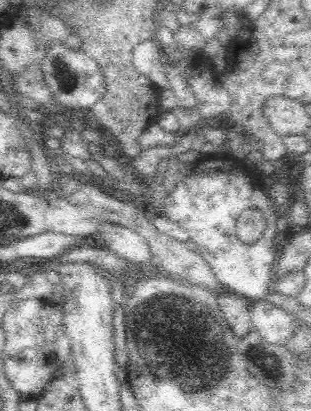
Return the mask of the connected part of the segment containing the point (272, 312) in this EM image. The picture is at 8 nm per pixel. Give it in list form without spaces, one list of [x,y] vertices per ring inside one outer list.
[[[265,300],[252,301],[250,324],[267,344],[284,346],[295,331],[295,315]]]

